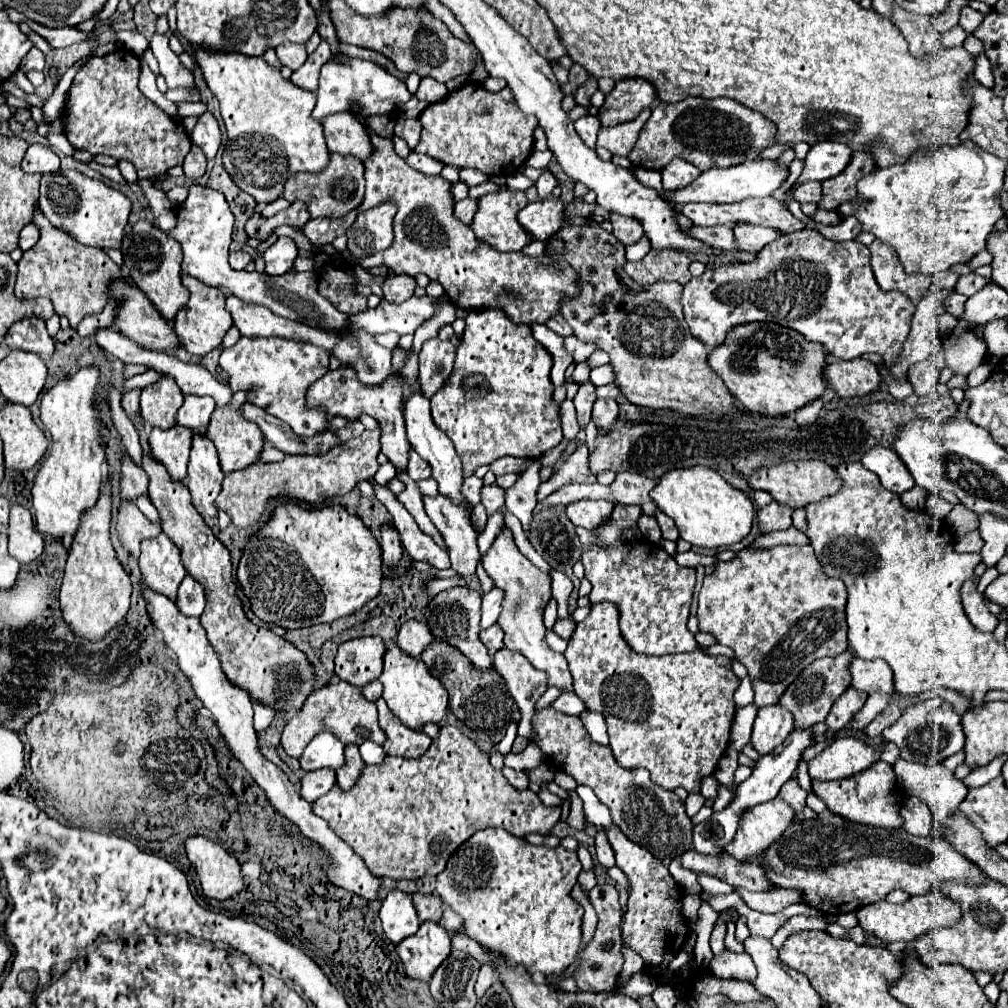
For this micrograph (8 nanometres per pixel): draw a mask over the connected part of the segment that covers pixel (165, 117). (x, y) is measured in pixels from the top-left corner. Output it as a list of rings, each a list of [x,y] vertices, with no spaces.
[[[117,48],[103,58],[95,56],[83,66],[75,74],[69,90],[69,102],[65,106],[65,136],[73,148],[91,154],[107,154],[115,160],[129,160],[139,178],[151,178],[183,164],[191,148],[191,138],[183,126],[139,90],[139,74],[139,56],[127,48]]]

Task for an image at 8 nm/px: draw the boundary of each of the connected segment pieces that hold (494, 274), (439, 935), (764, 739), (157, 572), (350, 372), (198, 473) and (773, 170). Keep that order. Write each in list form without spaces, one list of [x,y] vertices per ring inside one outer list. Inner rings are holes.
[[[371,134],[373,146],[377,146],[377,154],[365,162],[367,190],[365,200],[359,206],[357,214],[381,204],[395,202],[395,242],[389,250],[376,252],[373,258],[365,258],[365,262],[357,262],[365,268],[373,266],[389,266],[395,274],[407,274],[407,270],[419,270],[427,274],[431,280],[443,284],[445,294],[459,308],[503,308],[513,322],[545,324],[547,318],[555,314],[557,302],[561,302],[561,294],[573,296],[577,294],[577,274],[571,270],[549,270],[537,266],[541,258],[525,256],[523,252],[499,252],[489,246],[481,246],[473,238],[473,230],[469,226],[461,226],[453,218],[453,196],[449,194],[451,184],[437,176],[427,176],[411,166],[395,154],[393,142]],[[427,242],[435,242],[429,246]]]
[[[423,922],[419,932],[397,944],[397,954],[405,966],[407,976],[429,982],[433,970],[449,956],[451,938],[435,922]]]
[[[767,706],[759,708],[755,724],[753,724],[753,734],[751,734],[751,744],[759,754],[771,754],[777,746],[785,742],[785,738],[793,732],[793,716],[783,710],[783,706]]]
[[[159,534],[159,538],[141,542],[139,556],[141,584],[157,594],[163,594],[177,600],[177,588],[185,578],[185,568],[179,556],[177,546],[169,540],[167,534]]]
[[[395,346],[393,348],[391,372],[377,386],[363,384],[353,366],[341,364],[337,370],[329,370],[325,376],[321,376],[317,382],[313,382],[307,390],[307,396],[305,396],[307,408],[325,408],[327,424],[329,424],[331,430],[345,428],[347,424],[359,420],[359,416],[363,416],[363,414],[373,416],[381,427],[381,452],[389,458],[389,462],[397,468],[397,472],[407,466],[407,452],[411,450],[411,446],[407,442],[407,434],[405,434],[403,412],[401,412],[401,406],[403,406],[403,376],[401,376],[401,370],[405,368],[407,356],[409,356],[407,350],[403,350],[401,346]]]
[[[193,434],[191,458],[189,458],[189,474],[185,486],[191,492],[193,506],[201,516],[215,516],[215,498],[221,492],[223,470],[219,466],[217,448],[205,434]]]
[[[757,160],[757,162],[745,162],[741,166],[731,166],[729,170],[713,168],[707,170],[693,182],[693,186],[687,186],[685,190],[677,190],[677,194],[665,194],[661,190],[661,196],[669,198],[671,202],[717,202],[717,200],[727,200],[727,202],[741,202],[747,198],[765,198],[771,196],[777,188],[781,188],[789,178],[789,168],[781,166],[777,160]]]

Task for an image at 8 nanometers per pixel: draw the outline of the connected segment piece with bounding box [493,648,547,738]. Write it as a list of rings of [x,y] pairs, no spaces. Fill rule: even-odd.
[[[501,648],[495,652],[493,668],[505,680],[511,696],[515,698],[521,710],[519,734],[527,738],[535,738],[531,718],[533,718],[535,702],[547,690],[545,672],[531,666],[531,662],[521,652],[515,652],[509,648]]]

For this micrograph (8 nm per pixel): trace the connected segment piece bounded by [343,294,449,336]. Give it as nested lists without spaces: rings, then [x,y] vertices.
[[[443,294],[439,298],[431,296],[413,296],[403,304],[381,302],[377,308],[367,308],[359,314],[349,316],[349,324],[343,332],[365,330],[369,334],[379,332],[397,332],[397,334],[415,334],[415,330],[425,324],[441,304],[449,304],[449,298]]]

